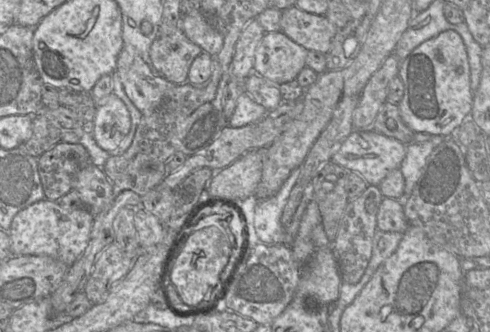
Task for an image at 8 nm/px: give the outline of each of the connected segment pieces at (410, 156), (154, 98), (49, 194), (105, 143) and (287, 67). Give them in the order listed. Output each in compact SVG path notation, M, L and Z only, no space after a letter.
M432 135L431 139L426 142L406 145L406 155L399 167L405 180L404 193L400 199L396 199L401 202L402 206L420 179L428 156L447 137L449 136Z
M124 46L116 65L124 90L142 114L150 114L176 85L163 76L155 76L133 46Z
M59 142L38 158L38 172L45 198L57 201L72 190L75 175L91 164L81 144Z
M113 92L96 107L92 136L99 147L115 151L131 128L131 116L125 103Z
M282 31L266 32L255 51L253 72L276 85L292 81L306 67L307 52Z

